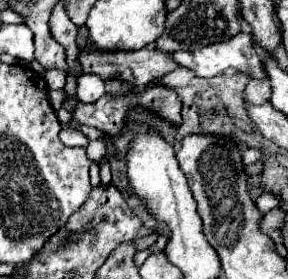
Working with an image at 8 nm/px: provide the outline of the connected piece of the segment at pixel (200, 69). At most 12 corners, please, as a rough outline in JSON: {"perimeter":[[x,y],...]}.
{"perimeter":[[243,32],[227,42],[169,52],[177,66],[211,78],[227,70],[255,80],[263,58]]}

